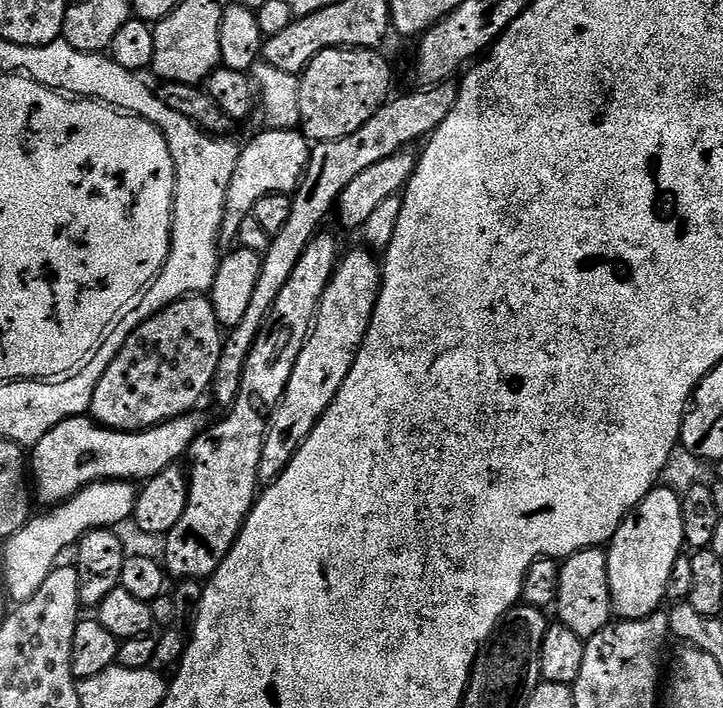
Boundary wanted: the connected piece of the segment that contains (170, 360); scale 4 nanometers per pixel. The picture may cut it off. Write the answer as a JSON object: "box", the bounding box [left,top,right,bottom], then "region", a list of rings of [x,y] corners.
{"box":[90,295,226,432],"region":[[[207,295],[183,296],[178,302],[165,304],[161,312],[153,314],[135,329],[129,331],[124,345],[106,366],[106,374],[94,390],[90,409],[91,419],[102,428],[113,428],[115,432],[138,432],[145,428],[159,428],[167,420],[184,416],[203,396],[209,395],[212,381],[216,379],[218,362],[226,336],[222,325],[214,314],[214,306]]]}

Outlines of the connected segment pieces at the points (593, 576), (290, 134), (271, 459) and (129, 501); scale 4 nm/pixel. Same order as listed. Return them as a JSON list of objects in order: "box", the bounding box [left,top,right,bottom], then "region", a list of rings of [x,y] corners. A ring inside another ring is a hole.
[{"box":[554,547,614,642],"region":[[[603,547],[587,548],[567,557],[561,563],[558,578],[558,598],[554,605],[555,619],[565,624],[586,642],[613,623],[614,613],[610,598],[608,554]]]},{"box":[221,128,313,241],"region":[[[268,128],[263,131],[248,145],[245,143],[241,147],[238,166],[234,166],[234,178],[230,178],[230,186],[224,199],[221,241],[235,241],[239,237],[242,222],[246,222],[246,218],[252,215],[258,198],[295,192],[304,177],[308,159],[312,157],[313,145],[303,131],[295,128]]]},{"box":[258,248,382,486],"region":[[[360,248],[353,252],[345,251],[337,263],[332,280],[322,294],[316,320],[312,323],[312,332],[302,346],[302,354],[298,354],[294,374],[290,374],[284,397],[272,411],[268,433],[262,446],[262,462],[258,462],[261,485],[267,486],[275,482],[284,473],[286,466],[294,462],[294,454],[302,450],[314,426],[318,426],[330,402],[334,402],[342,382],[346,382],[354,366],[358,350],[364,344],[364,335],[368,333],[380,297],[382,268],[377,257],[376,260],[372,257],[375,255],[371,251]]]},{"box":[3,480,138,604],"region":[[[100,480],[82,489],[64,503],[55,505],[45,516],[33,515],[28,525],[14,533],[10,539],[3,541],[4,548],[4,584],[7,595],[16,604],[25,604],[34,594],[38,594],[38,586],[46,582],[52,569],[57,567],[56,559],[62,548],[71,544],[79,545],[87,532],[94,528],[115,529],[123,520],[131,521],[136,511],[138,488],[135,483],[126,480]],[[75,508],[80,508],[80,516],[68,516]],[[96,508],[109,512],[109,516],[92,516]]]}]

